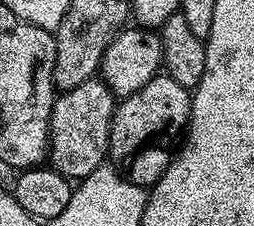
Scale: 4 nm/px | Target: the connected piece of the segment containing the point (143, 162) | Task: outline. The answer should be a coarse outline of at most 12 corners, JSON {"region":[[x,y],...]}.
{"region":[[165,72],[116,105],[107,153],[150,188],[185,137],[190,89]]}

